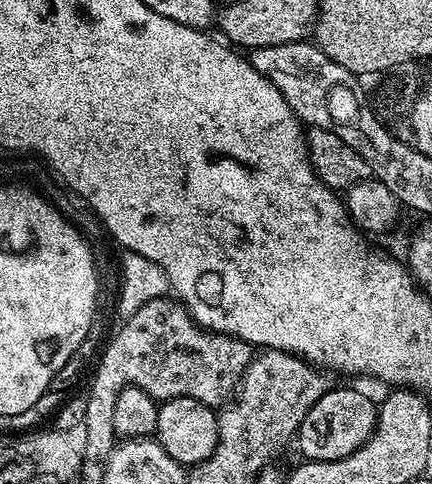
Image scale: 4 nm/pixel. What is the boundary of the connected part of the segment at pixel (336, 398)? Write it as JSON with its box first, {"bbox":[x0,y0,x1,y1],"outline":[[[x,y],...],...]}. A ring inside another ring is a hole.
{"bbox":[296,389,378,461],"outline":[[[329,389],[304,415],[296,434],[296,446],[307,461],[335,461],[352,455],[374,433],[378,405],[358,389]]]}

